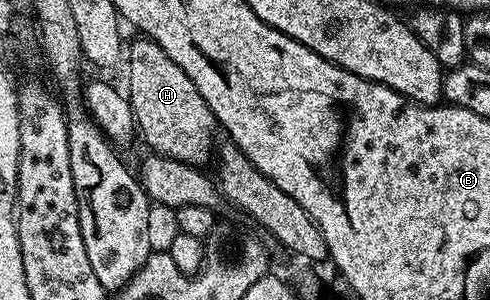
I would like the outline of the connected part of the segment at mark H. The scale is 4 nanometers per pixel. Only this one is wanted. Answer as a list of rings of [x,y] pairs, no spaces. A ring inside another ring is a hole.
[[[141,35],[135,38],[128,45],[128,96],[134,109],[137,132],[150,144],[149,148],[153,152],[183,161],[185,165],[205,166],[209,157],[211,160],[216,145],[216,122],[208,103],[200,99],[200,91],[196,91],[192,79],[188,79],[188,75],[184,75],[184,71],[180,71],[180,67],[176,67],[176,63],[172,63],[164,51],[160,51],[156,42]]]

